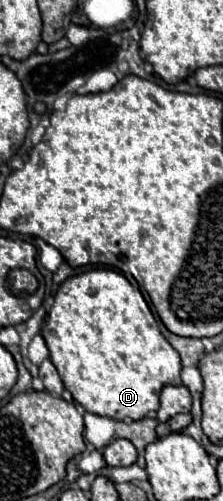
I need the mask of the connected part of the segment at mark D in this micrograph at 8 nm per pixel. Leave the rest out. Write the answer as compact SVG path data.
M92 269L68 277L54 297L42 335L50 349L50 361L58 369L64 387L88 413L116 421L138 421L158 411L158 397L164 385L182 385L180 355L160 333L160 327L140 289L130 285L130 281L118 271Z

